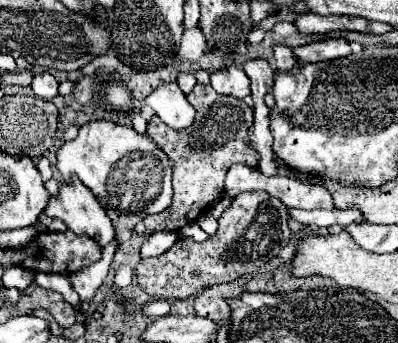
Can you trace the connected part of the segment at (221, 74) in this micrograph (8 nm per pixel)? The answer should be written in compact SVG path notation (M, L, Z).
M236 64L214 70L210 74L210 80L212 80L212 88L218 94L228 94L236 98L246 98L250 94L250 80L244 74L244 70Z

